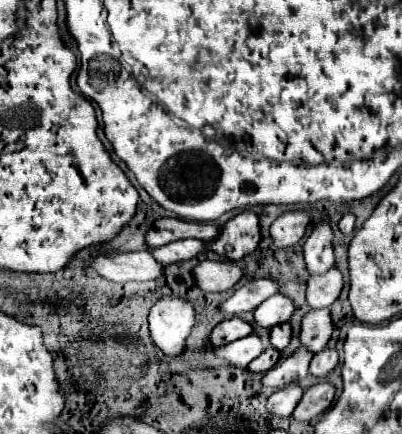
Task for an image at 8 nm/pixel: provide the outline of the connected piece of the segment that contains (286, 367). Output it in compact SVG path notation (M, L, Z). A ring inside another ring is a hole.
M299 346L291 356L287 356L283 362L279 362L275 368L267 372L263 378L265 386L283 388L291 382L301 382L309 372L309 362L313 358L313 352L307 352L303 346Z

